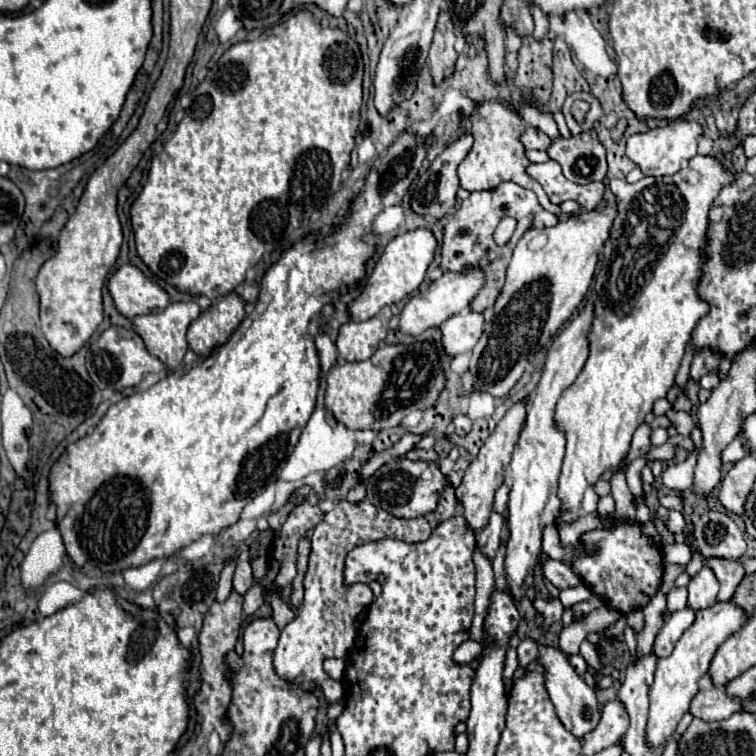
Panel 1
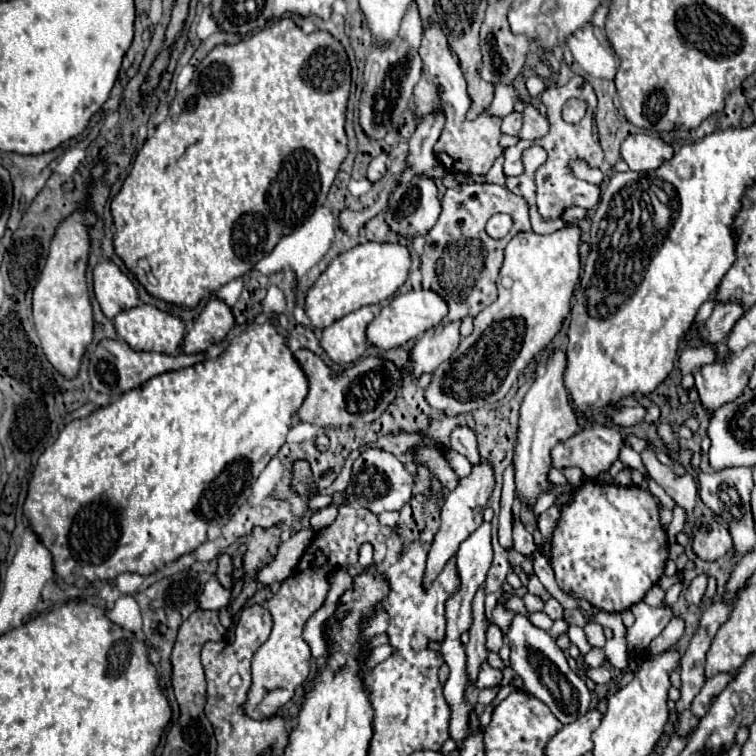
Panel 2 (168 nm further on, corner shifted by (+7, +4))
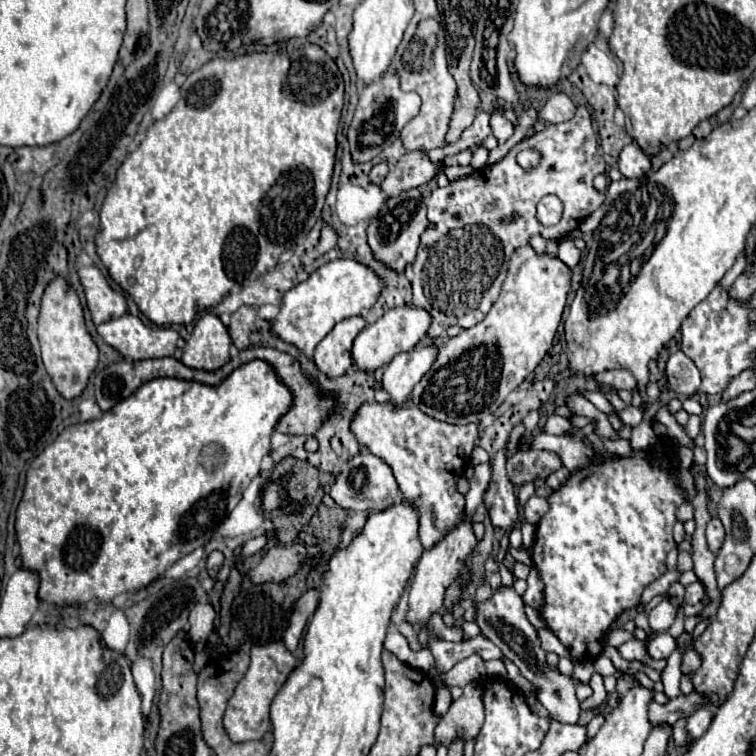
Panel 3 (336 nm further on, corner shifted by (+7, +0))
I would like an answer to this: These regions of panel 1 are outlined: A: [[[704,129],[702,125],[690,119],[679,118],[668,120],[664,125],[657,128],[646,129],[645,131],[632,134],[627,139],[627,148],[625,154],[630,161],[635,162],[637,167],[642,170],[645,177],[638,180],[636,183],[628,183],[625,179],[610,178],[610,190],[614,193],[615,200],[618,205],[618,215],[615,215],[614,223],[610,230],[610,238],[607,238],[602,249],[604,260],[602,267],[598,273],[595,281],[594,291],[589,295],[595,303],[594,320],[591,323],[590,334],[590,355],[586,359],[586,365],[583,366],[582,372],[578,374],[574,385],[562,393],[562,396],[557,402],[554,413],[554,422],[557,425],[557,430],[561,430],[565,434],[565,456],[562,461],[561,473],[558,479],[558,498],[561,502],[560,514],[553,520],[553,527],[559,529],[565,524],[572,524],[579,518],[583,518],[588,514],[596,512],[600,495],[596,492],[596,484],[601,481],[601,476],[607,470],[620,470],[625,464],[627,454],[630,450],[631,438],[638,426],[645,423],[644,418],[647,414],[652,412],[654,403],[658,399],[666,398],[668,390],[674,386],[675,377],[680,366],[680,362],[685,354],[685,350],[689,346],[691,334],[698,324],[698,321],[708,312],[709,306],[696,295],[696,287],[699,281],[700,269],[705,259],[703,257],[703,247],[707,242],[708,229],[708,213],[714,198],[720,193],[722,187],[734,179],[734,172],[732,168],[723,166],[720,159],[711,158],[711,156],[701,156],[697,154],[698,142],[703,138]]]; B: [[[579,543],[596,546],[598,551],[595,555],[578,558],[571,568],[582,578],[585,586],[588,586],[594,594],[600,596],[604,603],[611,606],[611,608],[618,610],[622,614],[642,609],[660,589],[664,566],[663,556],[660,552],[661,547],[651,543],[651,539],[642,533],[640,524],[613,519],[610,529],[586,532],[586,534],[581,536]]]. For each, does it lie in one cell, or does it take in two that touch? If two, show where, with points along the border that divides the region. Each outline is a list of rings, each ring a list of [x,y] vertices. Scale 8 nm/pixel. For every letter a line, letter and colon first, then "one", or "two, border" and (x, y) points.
A: two, border (697, 154), (684, 167), (674, 173), (659, 176), (648, 175), (645, 177)
B: one

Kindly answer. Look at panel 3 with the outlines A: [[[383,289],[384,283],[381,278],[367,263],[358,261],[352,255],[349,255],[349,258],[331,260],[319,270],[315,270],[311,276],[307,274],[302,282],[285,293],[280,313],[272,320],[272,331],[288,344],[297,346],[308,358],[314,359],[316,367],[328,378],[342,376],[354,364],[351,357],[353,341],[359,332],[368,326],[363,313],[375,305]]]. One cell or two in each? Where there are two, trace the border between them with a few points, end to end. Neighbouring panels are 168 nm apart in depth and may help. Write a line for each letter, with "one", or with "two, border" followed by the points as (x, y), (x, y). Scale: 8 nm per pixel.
A: two, border (362, 314), (350, 315), (341, 319), (316, 344), (312, 358)

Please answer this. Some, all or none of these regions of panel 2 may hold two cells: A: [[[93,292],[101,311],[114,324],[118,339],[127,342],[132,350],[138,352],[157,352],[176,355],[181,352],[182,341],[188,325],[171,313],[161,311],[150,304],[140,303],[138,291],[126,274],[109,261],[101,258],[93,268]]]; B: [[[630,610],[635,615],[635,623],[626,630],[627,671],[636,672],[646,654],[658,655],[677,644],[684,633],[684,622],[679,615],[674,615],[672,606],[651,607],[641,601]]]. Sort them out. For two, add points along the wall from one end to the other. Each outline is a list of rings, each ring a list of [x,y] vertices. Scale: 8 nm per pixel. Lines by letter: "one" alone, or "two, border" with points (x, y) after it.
A: two, border (140, 304), (123, 309), (112, 320)
B: two, border (673, 614), (670, 620), (649, 642), (648, 653)

